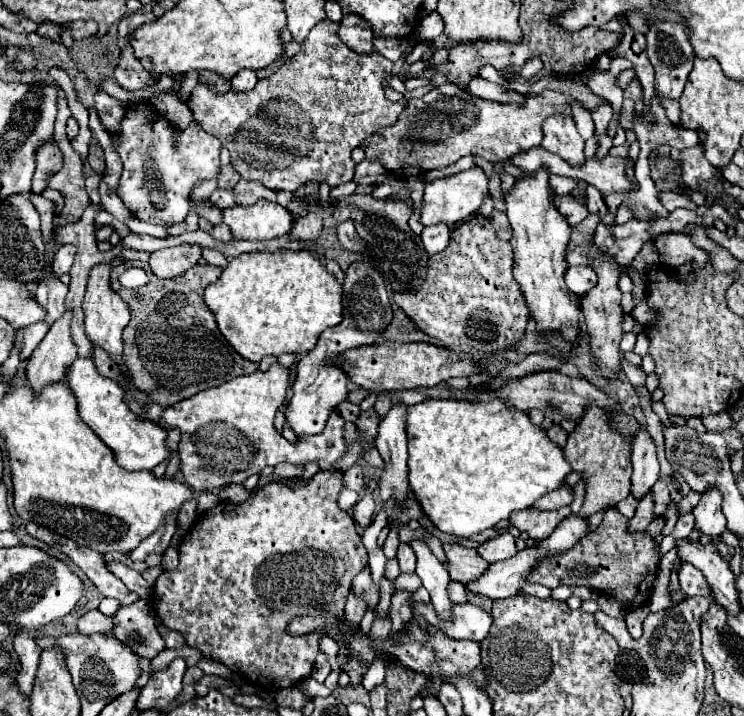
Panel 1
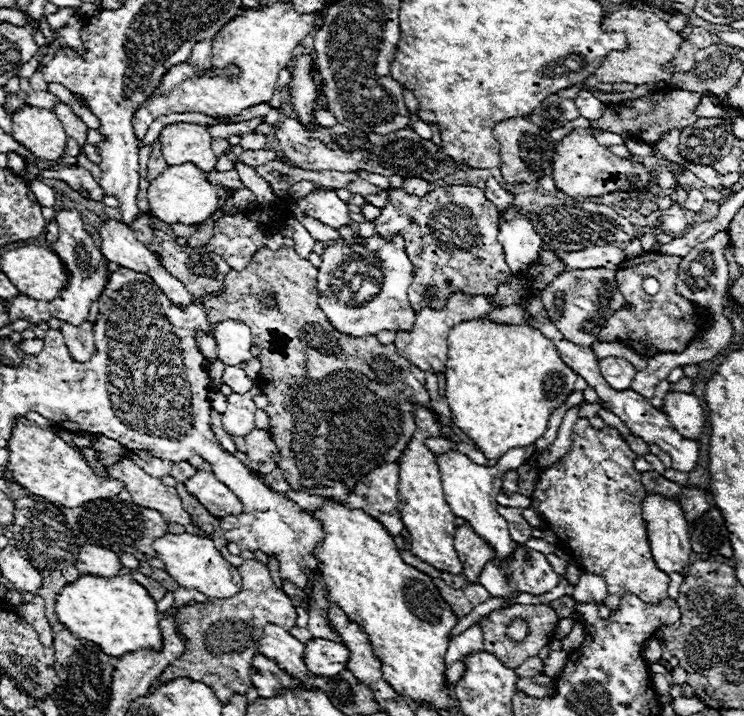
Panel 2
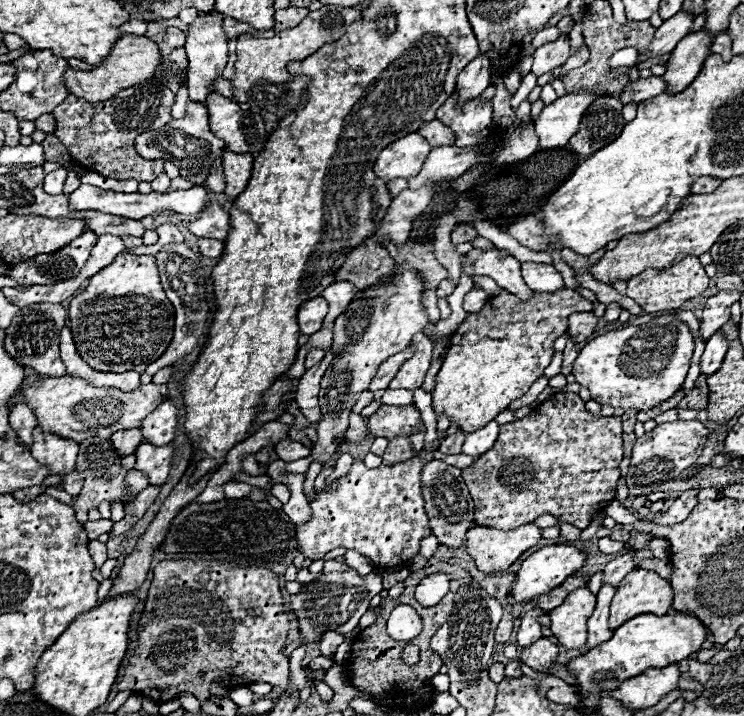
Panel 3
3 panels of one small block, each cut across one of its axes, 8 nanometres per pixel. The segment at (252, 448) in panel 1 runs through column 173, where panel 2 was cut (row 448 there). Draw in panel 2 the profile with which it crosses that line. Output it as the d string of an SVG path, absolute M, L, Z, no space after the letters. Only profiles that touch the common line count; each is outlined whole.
M414 406L414 438L402 452L402 458L398 460L400 464L400 514L406 530L410 532L410 552L418 556L420 560L428 562L440 572L448 574L462 574L464 566L458 560L458 554L454 550L454 534L456 534L456 516L452 514L450 506L446 504L444 492L442 492L442 482L440 482L440 470L436 464L436 454L432 454L424 440L430 436L440 436L440 424L434 420L434 414L430 410L424 410L422 406Z

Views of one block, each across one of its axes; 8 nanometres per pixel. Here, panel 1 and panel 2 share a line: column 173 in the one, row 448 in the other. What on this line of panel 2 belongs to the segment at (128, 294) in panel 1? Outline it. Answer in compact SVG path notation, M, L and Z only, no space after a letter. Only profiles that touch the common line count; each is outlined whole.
M282 248L278 252L272 252L272 250L260 250L256 256L254 256L254 262L250 262L250 266L246 266L242 272L236 272L236 270L230 270L224 278L224 292L222 296L218 298L218 306L204 306L206 310L206 316L212 324L218 324L218 322L224 322L226 318L232 318L232 320L240 320L244 322L246 326L250 326L252 330L252 342L254 346L260 346L262 348L262 354L258 356L258 360L262 362L262 370L258 374L258 380L256 384L260 386L260 390L268 396L268 406L264 408L264 412L268 414L270 418L270 436L274 438L278 450L280 450L280 464L278 468L282 470L286 482L298 490L298 492L306 492L306 494L316 494L316 496L322 496L322 498L332 498L332 500L344 500L356 486L356 482L360 482L370 470L374 468L366 468L366 466L384 466L386 462L396 462L404 448L408 446L412 434L414 434L414 404L420 404L420 406L426 406L430 408L430 394L426 390L426 380L424 380L424 372L416 366L412 366L410 362L406 362L404 358L400 358L396 354L396 346L390 344L390 346L382 346L378 342L376 336L362 336L362 338L352 338L352 336L342 336L338 330L334 330L334 326L326 320L324 312L320 310L318 306L318 288L316 288L316 274L318 270L308 262L308 260L302 260L298 258L298 254L294 252L294 248Z

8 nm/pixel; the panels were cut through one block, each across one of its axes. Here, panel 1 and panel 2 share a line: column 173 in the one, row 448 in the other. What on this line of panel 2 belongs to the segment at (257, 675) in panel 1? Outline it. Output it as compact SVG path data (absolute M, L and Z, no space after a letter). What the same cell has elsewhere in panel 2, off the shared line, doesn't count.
M580 418L572 430L572 448L564 456L562 462L542 468L540 480L536 484L536 492L532 496L532 508L540 514L542 520L550 526L550 530L558 536L560 544L568 548L572 558L580 564L584 572L594 572L604 576L608 596L604 604L614 612L620 606L620 598L624 594L636 594L646 604L660 604L668 594L670 576L662 572L652 560L650 546L646 540L646 522L642 520L642 500L646 490L640 482L640 472L634 468L636 454L628 448L622 436L606 426L604 430L594 430L586 418Z

